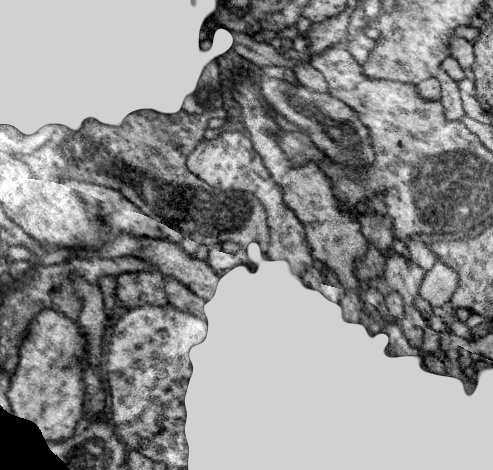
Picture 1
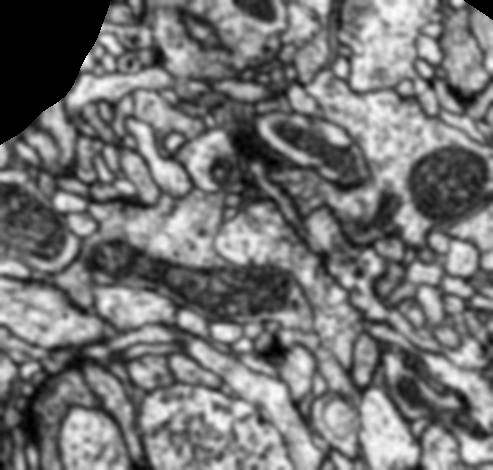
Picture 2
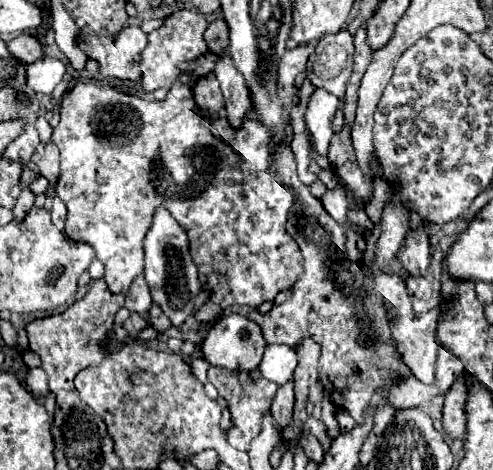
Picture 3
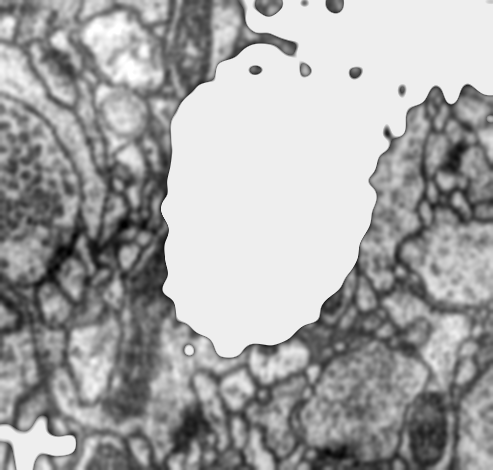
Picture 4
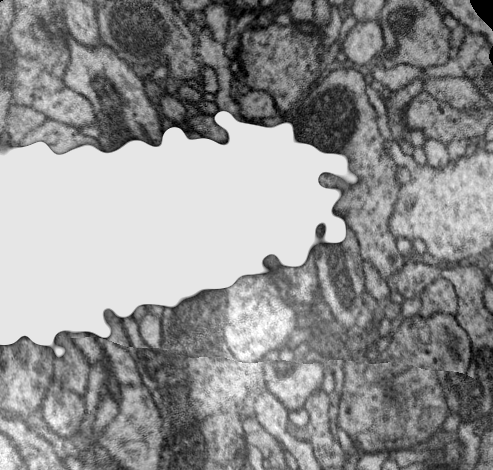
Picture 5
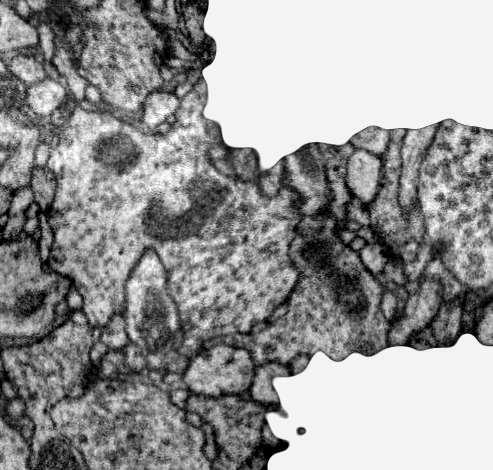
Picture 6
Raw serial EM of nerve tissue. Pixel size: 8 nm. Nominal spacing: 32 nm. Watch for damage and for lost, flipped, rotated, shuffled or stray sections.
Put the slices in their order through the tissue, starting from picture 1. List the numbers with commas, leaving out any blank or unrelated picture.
1, 2, 5, 4, 3, 6

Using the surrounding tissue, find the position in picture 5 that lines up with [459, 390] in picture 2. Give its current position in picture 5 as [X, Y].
[118, 85]

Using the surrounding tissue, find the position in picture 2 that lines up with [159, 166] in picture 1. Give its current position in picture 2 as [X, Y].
[187, 255]

